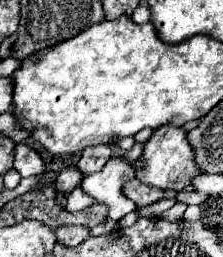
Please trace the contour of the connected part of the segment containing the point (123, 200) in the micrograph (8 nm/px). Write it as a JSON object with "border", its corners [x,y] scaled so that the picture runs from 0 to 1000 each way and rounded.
{"border":[[[534,599],[507,607],[453,669],[381,685],[363,732],[435,786],[489,802],[489,848],[534,864],[552,840],[605,817],[605,794],[587,794],[587,778],[534,747],[534,732],[561,716],[561,700],[587,700],[587,685],[605,685],[587,630]]]}

